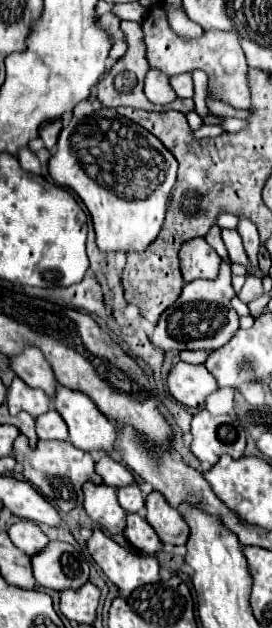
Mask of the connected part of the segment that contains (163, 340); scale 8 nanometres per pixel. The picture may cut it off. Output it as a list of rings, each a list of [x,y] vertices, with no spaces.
[[[220,263],[220,273],[212,281],[192,281],[182,287],[180,297],[174,305],[170,305],[162,315],[158,325],[154,327],[150,341],[164,351],[200,351],[200,349],[218,349],[226,341],[230,341],[232,333],[238,329],[238,315],[230,305],[234,297],[234,289],[230,283],[230,263]]]

